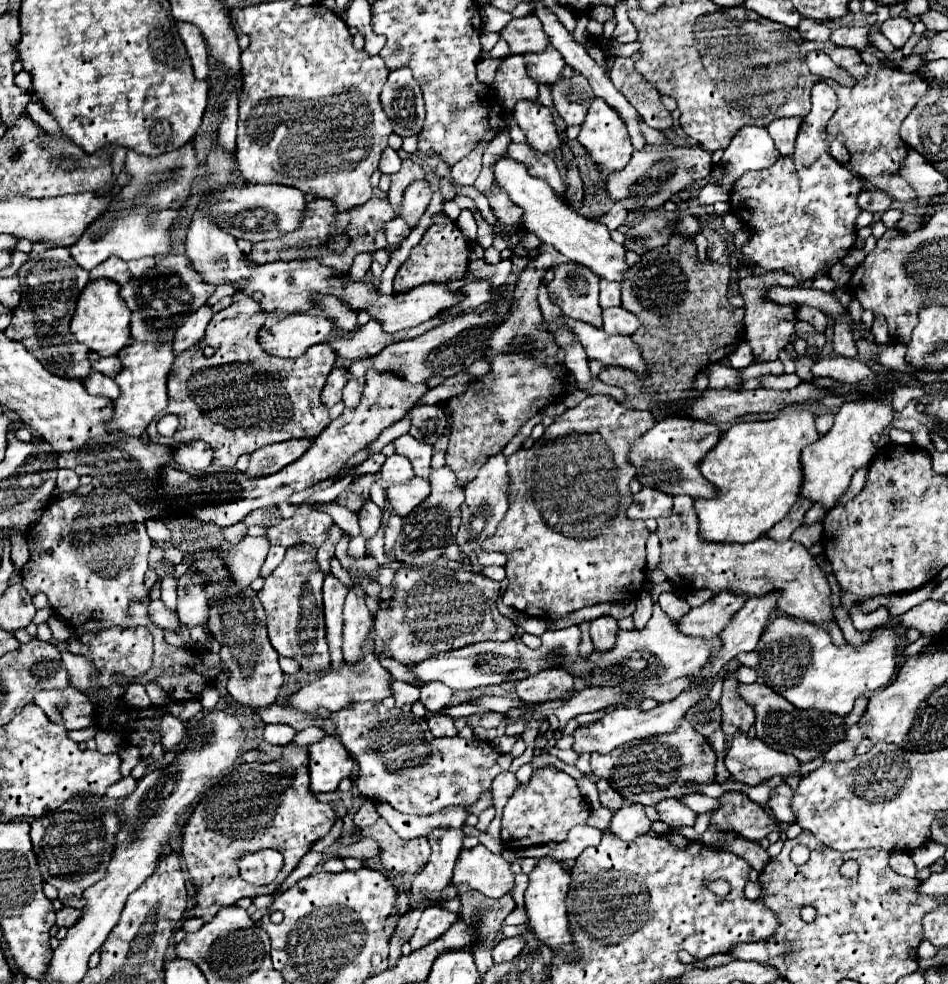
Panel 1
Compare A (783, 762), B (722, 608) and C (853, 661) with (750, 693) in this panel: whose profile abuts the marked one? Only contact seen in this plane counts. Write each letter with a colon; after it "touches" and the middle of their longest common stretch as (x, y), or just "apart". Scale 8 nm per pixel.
A: touches (784, 752)
B: apart
C: touches (796, 706)

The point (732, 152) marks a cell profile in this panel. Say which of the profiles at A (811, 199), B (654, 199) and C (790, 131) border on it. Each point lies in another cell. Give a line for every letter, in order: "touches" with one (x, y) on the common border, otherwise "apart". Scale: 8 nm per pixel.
A: touches (753, 169)
B: touches (710, 172)
C: touches (773, 142)

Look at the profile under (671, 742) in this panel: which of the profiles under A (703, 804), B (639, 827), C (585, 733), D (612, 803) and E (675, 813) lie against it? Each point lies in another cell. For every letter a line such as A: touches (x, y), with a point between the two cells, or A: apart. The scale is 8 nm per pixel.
A: touches (688, 794)
B: touches (635, 803)
C: touches (637, 739)
D: touches (614, 788)
E: touches (667, 798)

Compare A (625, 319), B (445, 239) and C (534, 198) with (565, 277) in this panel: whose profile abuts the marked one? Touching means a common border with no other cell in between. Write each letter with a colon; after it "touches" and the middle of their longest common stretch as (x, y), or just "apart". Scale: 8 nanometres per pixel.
A: touches (602, 318)
B: apart
C: touches (584, 265)

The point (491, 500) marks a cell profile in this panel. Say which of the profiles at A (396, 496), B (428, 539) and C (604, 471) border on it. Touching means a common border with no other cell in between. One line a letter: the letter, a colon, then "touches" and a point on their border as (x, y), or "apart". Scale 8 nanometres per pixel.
A: apart
B: touches (460, 515)
C: touches (507, 507)

